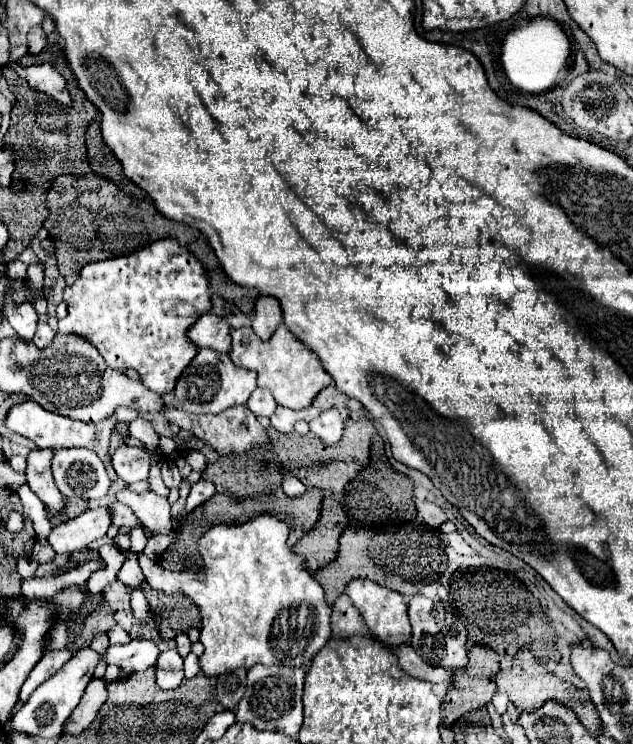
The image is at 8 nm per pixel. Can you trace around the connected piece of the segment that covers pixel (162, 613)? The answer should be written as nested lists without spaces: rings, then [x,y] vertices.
[[[142,581],[140,591],[144,593],[144,597],[152,605],[152,609],[158,613],[158,619],[160,619],[158,635],[162,641],[170,641],[178,633],[186,633],[190,627],[200,629],[198,607],[182,591],[168,595],[168,593],[150,589],[150,585],[146,581]]]

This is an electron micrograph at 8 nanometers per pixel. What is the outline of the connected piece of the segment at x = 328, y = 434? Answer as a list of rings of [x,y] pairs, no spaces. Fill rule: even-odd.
[[[328,409],[320,413],[314,421],[310,421],[310,431],[318,435],[326,445],[336,445],[344,433],[344,421],[338,409]]]

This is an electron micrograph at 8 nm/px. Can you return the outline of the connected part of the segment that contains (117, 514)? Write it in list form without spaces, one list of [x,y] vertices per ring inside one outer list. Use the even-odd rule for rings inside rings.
[[[110,503],[108,511],[112,511],[112,525],[114,527],[134,527],[140,525],[138,517],[132,513],[130,507],[124,507],[122,503]]]

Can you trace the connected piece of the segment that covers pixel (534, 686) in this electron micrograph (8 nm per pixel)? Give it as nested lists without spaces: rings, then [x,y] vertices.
[[[522,647],[516,657],[514,657],[514,667],[510,669],[502,669],[498,671],[496,675],[496,685],[498,685],[498,691],[506,693],[510,697],[510,701],[516,705],[518,711],[536,711],[542,707],[544,701],[548,699],[556,699],[560,703],[564,703],[566,707],[570,707],[576,717],[580,719],[580,723],[586,727],[586,725],[600,725],[600,717],[598,717],[598,711],[596,707],[592,707],[592,701],[590,701],[590,695],[588,695],[588,689],[586,685],[580,681],[580,677],[574,675],[574,671],[570,669],[570,657],[564,657],[564,661],[568,661],[568,665],[560,667],[558,663],[540,663],[538,657],[532,655],[532,651],[528,647]]]

